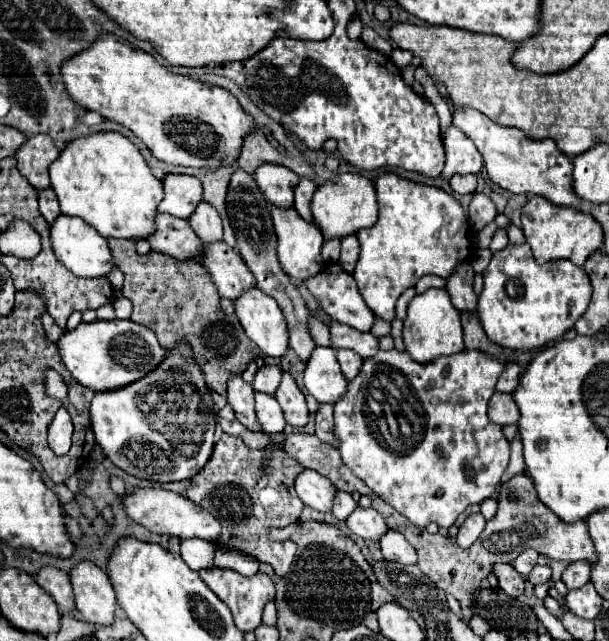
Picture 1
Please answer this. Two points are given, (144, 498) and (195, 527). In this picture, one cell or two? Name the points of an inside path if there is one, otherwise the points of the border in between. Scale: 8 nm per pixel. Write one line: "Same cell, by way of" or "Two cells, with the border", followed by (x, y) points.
Same cell, by way of (183, 521)

